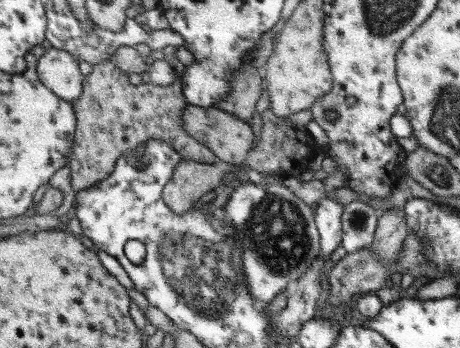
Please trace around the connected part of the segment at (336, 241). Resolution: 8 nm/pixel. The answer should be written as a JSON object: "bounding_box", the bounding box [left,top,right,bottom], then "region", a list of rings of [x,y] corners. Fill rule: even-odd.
{"bounding_box":[317,196,346,260],"region":[[[329,196],[323,197],[317,203],[317,226],[321,230],[322,238],[321,257],[327,260],[330,259],[331,252],[335,252],[343,244],[343,214],[346,205]]]}

